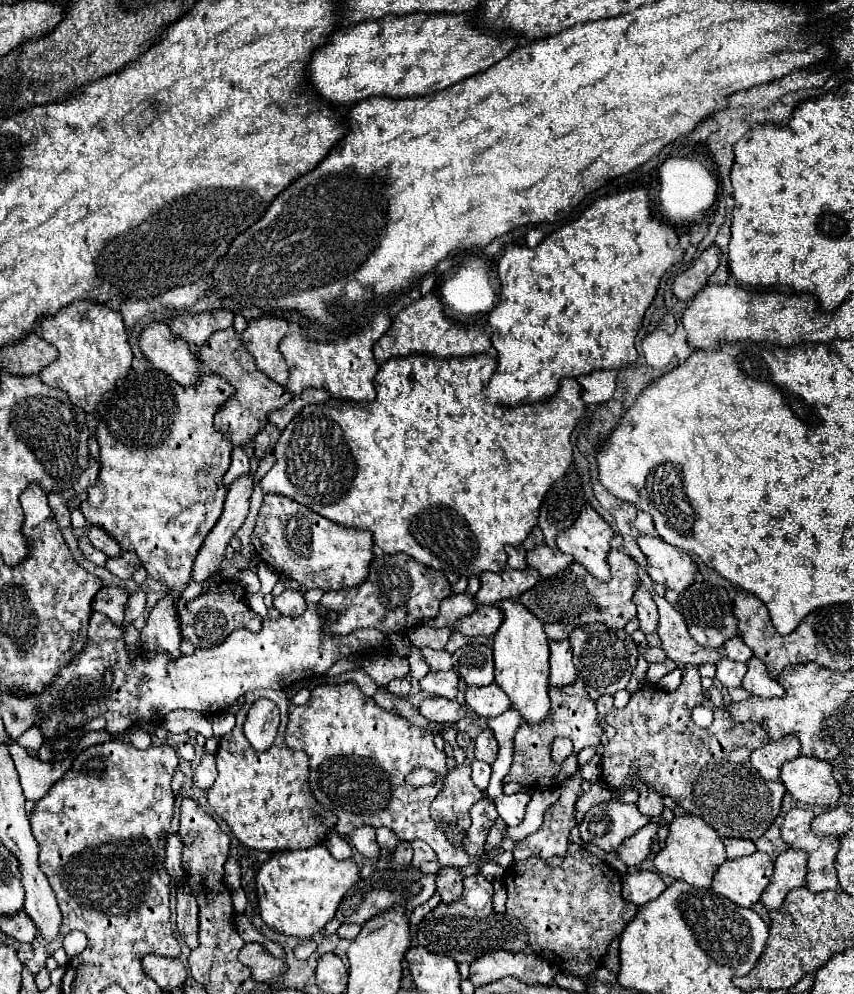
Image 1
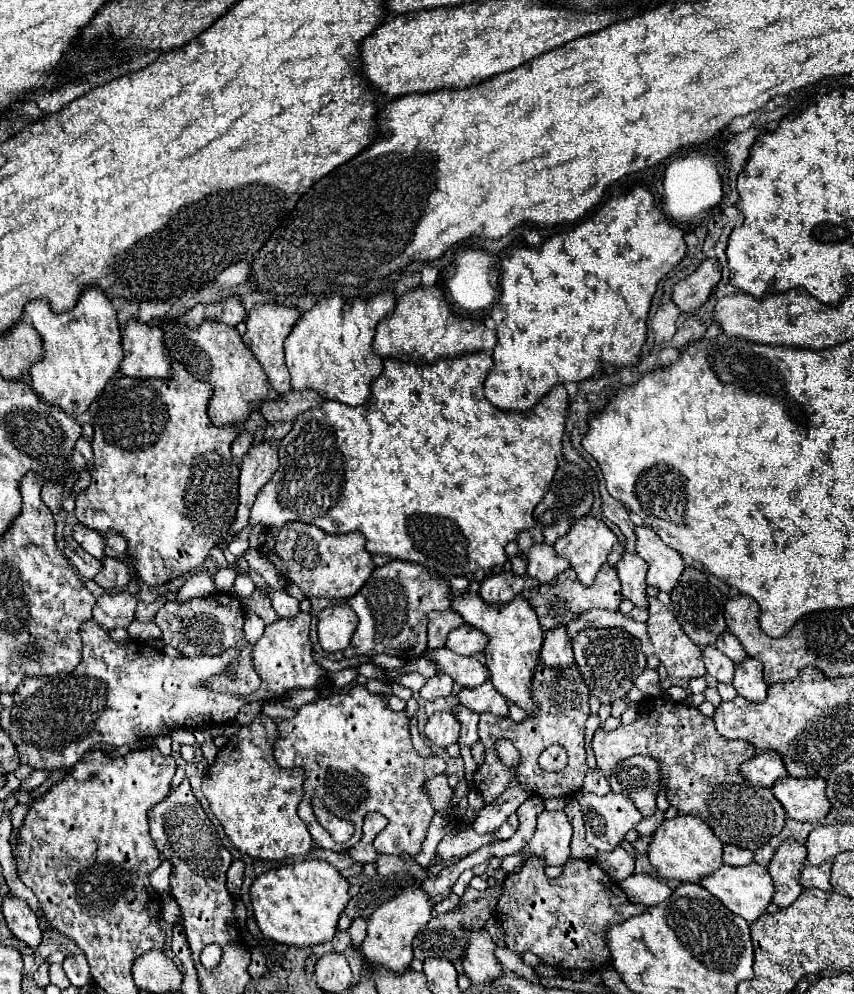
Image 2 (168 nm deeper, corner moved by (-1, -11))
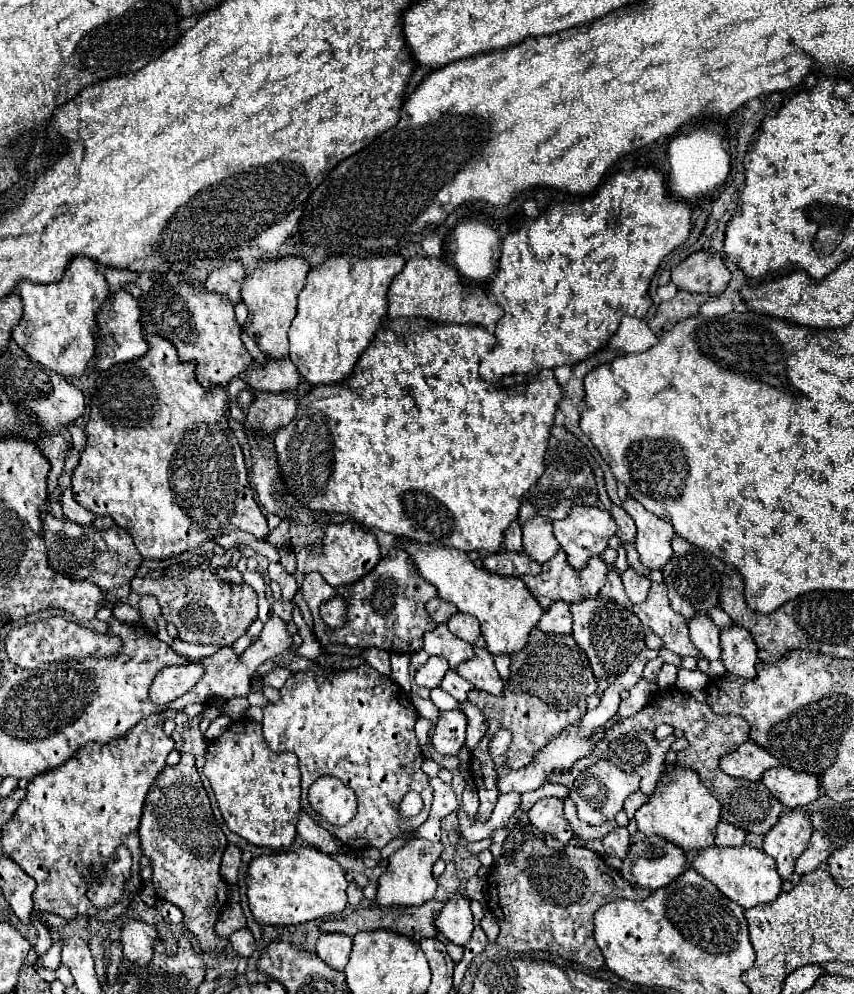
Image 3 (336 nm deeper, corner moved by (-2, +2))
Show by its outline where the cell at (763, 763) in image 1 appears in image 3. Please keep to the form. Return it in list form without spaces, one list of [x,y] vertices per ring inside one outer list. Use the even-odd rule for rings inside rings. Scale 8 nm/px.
[[[746,741],[736,751],[720,757],[720,769],[726,775],[748,781],[758,781],[766,769],[778,765],[778,759],[768,755],[768,751],[764,751],[762,747],[756,747],[752,741]]]

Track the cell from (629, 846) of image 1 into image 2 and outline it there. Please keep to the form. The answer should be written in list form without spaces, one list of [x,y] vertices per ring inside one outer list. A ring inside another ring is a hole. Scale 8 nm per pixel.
[[[621,846],[615,848],[615,852],[601,852],[597,856],[599,868],[603,868],[615,882],[625,880],[627,876],[633,874],[635,868],[635,858],[629,856]]]

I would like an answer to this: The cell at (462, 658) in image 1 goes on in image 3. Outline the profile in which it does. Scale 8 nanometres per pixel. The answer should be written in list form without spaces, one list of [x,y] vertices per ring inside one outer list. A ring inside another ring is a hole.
[[[436,625],[434,631],[430,631],[428,635],[424,635],[424,651],[428,655],[446,657],[452,669],[456,669],[462,661],[472,659],[472,655],[474,655],[472,645],[456,639],[448,631],[446,625]]]

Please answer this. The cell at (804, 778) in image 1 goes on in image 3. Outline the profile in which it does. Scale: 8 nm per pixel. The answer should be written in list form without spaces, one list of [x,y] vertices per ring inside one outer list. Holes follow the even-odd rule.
[[[776,767],[768,769],[760,781],[788,809],[806,807],[818,797],[818,777],[810,773],[792,771],[788,767]]]

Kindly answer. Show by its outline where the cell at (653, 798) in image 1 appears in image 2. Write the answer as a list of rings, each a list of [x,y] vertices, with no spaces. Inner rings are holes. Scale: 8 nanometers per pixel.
[[[633,756],[615,766],[609,776],[611,792],[627,796],[643,816],[653,816],[657,810],[655,798],[659,792],[659,764],[647,756]]]

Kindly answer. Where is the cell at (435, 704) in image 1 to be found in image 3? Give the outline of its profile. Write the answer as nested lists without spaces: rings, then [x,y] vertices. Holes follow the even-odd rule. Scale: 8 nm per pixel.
[[[458,709],[440,711],[440,719],[434,727],[432,745],[440,755],[458,755],[466,739],[466,715]]]

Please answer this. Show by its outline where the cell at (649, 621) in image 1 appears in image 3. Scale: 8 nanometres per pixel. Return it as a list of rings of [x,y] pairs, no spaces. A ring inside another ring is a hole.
[[[612,505],[610,515],[612,515],[612,519],[614,519],[616,525],[618,525],[616,535],[618,535],[624,543],[632,543],[632,539],[636,537],[636,529],[634,529],[634,521],[632,521],[632,517],[630,517],[620,505]]]

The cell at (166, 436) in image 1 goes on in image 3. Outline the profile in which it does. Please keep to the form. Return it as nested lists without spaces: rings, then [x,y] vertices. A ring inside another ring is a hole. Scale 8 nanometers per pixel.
[[[144,335],[146,343],[150,345],[148,353],[128,361],[128,363],[120,363],[114,365],[106,371],[102,371],[94,383],[94,393],[90,399],[90,419],[86,423],[86,449],[80,455],[80,463],[78,467],[72,471],[72,491],[74,491],[74,499],[84,507],[90,509],[94,515],[110,515],[118,527],[124,527],[130,531],[136,549],[140,551],[140,555],[144,559],[166,559],[166,557],[174,557],[178,553],[196,549],[200,543],[210,541],[214,537],[226,535],[234,529],[246,531],[254,537],[264,537],[268,533],[268,525],[266,525],[266,517],[262,515],[258,503],[252,497],[252,487],[248,483],[248,471],[244,465],[244,455],[242,449],[232,433],[232,429],[228,427],[228,419],[226,419],[226,391],[224,389],[204,389],[198,381],[196,381],[196,365],[194,363],[182,363],[178,359],[176,347],[172,347],[172,343],[168,343],[164,337],[160,335]]]

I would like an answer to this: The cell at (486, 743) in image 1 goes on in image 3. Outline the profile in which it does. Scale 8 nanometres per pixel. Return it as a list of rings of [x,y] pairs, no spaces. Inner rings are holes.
[[[462,701],[458,707],[466,717],[468,717],[468,735],[466,735],[466,749],[472,751],[476,747],[476,743],[486,735],[488,731],[488,723],[484,719],[484,715],[478,711],[476,705],[472,705],[470,701]]]

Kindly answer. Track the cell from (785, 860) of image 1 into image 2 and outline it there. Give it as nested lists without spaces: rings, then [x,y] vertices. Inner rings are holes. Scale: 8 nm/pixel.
[[[793,838],[785,840],[777,848],[777,852],[769,864],[769,874],[775,882],[775,894],[773,894],[775,906],[779,906],[779,908],[791,906],[803,892],[803,888],[799,884],[799,876],[801,876],[805,858],[807,858],[805,846]]]

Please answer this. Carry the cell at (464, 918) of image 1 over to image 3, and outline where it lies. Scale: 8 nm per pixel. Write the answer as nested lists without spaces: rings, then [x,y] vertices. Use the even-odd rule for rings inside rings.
[[[426,901],[422,905],[414,905],[414,907],[380,907],[380,905],[370,905],[370,907],[362,907],[354,913],[350,913],[348,917],[340,917],[340,919],[328,919],[320,925],[320,931],[322,933],[344,933],[344,935],[350,935],[354,937],[358,931],[372,931],[372,929],[392,929],[392,931],[398,931],[402,935],[408,935],[408,937],[414,937],[416,933],[422,935],[422,937],[434,937],[438,933],[436,925],[434,925],[434,919],[436,915],[440,913],[440,907],[444,903],[440,901]]]

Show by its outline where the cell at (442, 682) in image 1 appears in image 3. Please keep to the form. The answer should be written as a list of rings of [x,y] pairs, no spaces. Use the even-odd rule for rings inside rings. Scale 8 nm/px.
[[[430,657],[414,675],[414,681],[418,687],[426,687],[426,689],[434,689],[440,685],[440,681],[444,679],[446,671],[448,671],[448,661],[444,657]]]

